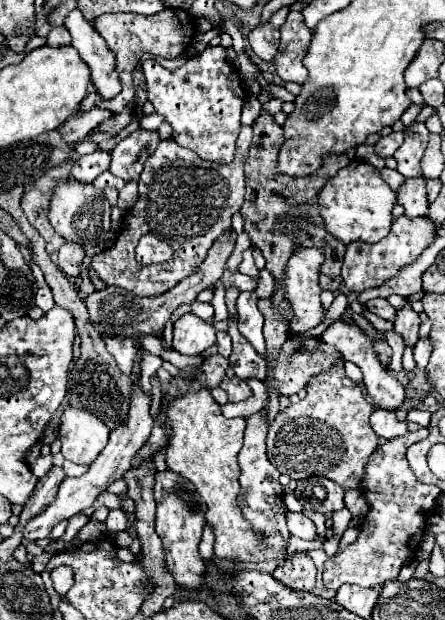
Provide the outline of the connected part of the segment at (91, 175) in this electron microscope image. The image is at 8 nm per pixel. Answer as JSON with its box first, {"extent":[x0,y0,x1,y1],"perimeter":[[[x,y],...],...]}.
{"extent":[72,149,110,183],"perimeter":[[[98,149],[98,151],[94,151],[90,155],[82,155],[74,161],[72,177],[82,183],[92,183],[108,167],[110,167],[110,153]]]}

